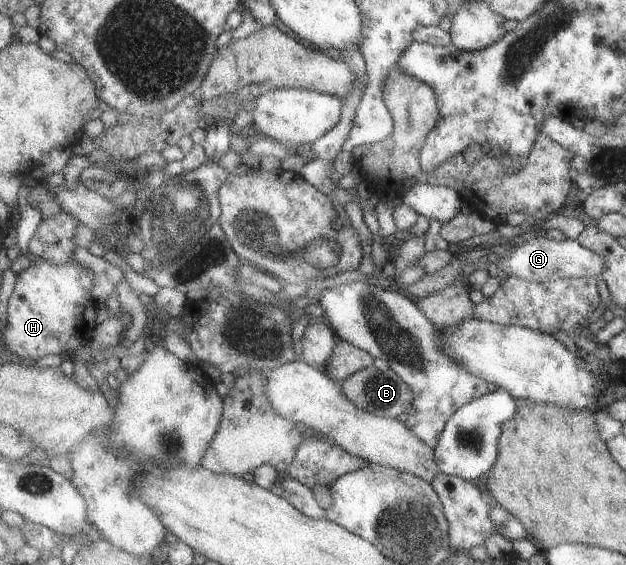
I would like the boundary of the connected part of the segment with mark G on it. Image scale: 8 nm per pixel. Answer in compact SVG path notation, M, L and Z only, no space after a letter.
M533 235L514 249L514 252L507 258L497 260L497 272L504 278L515 275L519 278L544 283L557 279L568 279L571 277L600 277L606 267L604 256L598 255L595 251L585 248L579 241L565 239L558 241L547 236Z

